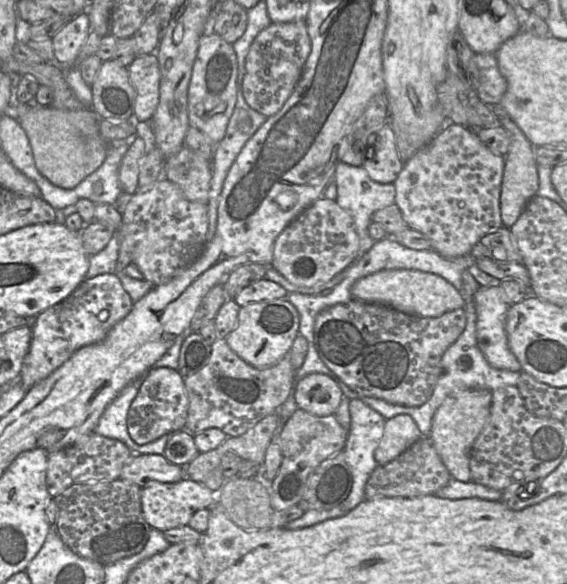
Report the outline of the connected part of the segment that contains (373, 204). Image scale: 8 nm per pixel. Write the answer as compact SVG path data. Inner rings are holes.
M338 161L336 164L333 181L336 184L337 190L337 198L335 201L351 215L359 237L360 245L353 262L358 263L375 243L375 240L370 237L368 232L368 227L372 222L371 217L374 212L395 203L395 187L393 183L382 184L371 180L362 166L351 166L341 161Z

